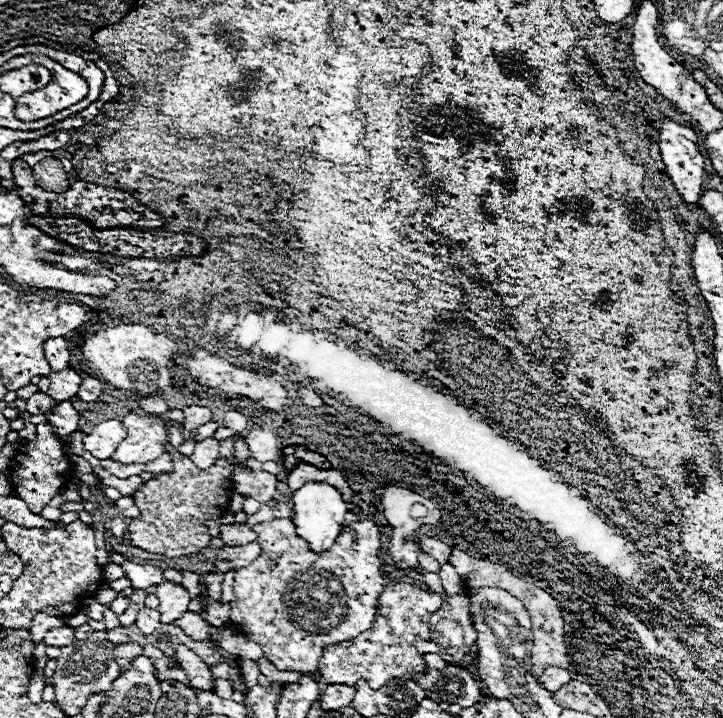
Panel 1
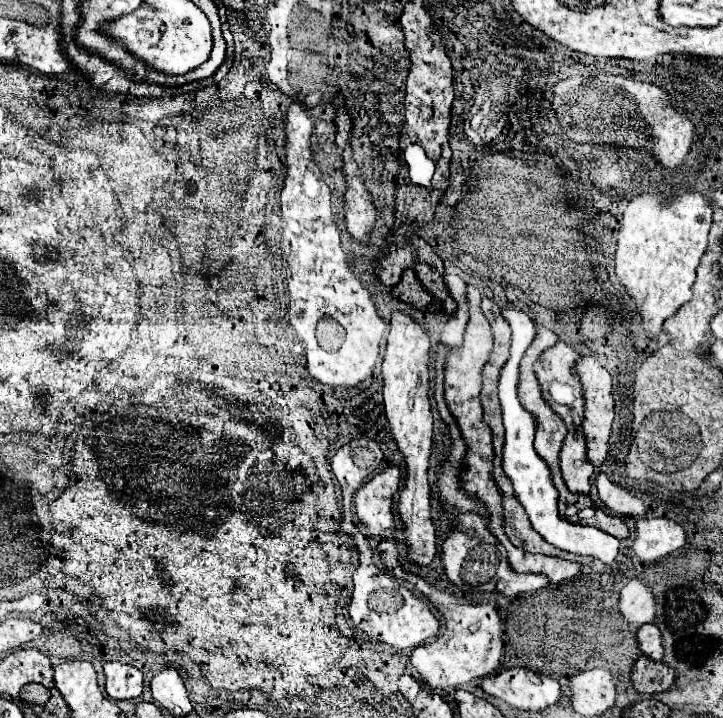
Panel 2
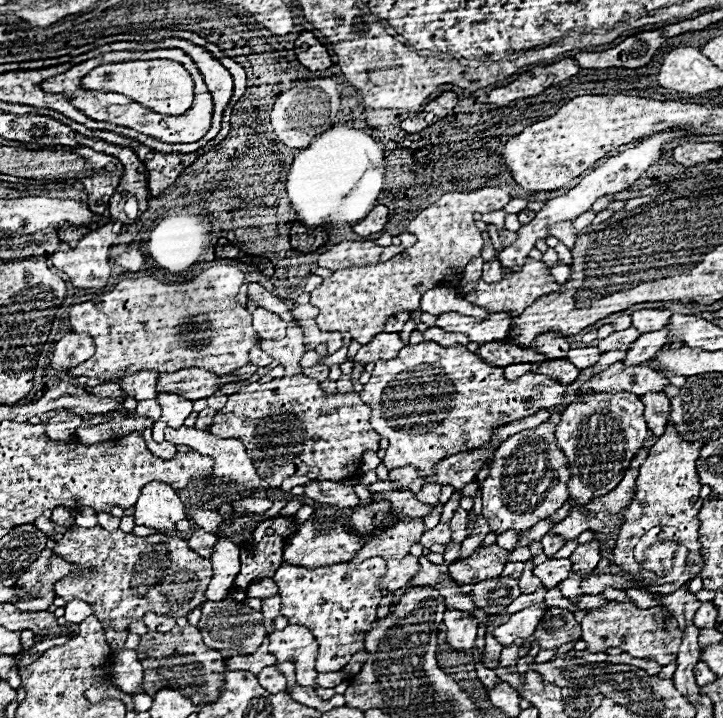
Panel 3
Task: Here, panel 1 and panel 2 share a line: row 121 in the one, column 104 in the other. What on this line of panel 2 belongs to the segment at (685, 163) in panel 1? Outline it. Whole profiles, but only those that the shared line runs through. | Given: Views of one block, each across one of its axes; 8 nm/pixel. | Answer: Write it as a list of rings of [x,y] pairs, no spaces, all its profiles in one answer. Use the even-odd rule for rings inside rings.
[[[104,662],[106,674],[106,692],[114,700],[132,700],[138,698],[144,690],[144,674],[130,664],[122,662]]]

